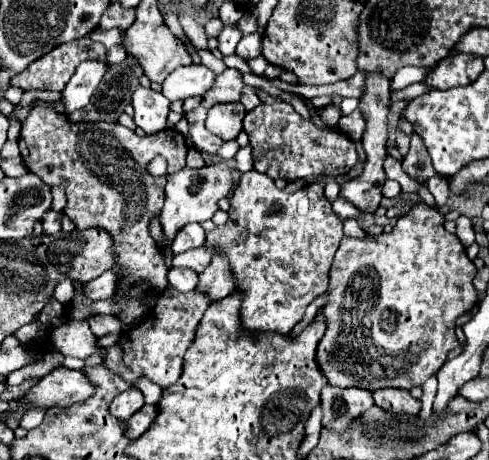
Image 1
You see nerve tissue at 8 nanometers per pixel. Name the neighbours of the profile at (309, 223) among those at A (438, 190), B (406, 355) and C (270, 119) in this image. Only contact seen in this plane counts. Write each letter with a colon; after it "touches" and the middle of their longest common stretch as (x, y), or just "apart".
A: apart
B: touches (332, 262)
C: touches (263, 173)

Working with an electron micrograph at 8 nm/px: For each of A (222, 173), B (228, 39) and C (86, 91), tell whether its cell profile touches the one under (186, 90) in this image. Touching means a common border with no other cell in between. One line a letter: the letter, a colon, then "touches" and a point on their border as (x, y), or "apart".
A: apart
B: apart
C: apart

